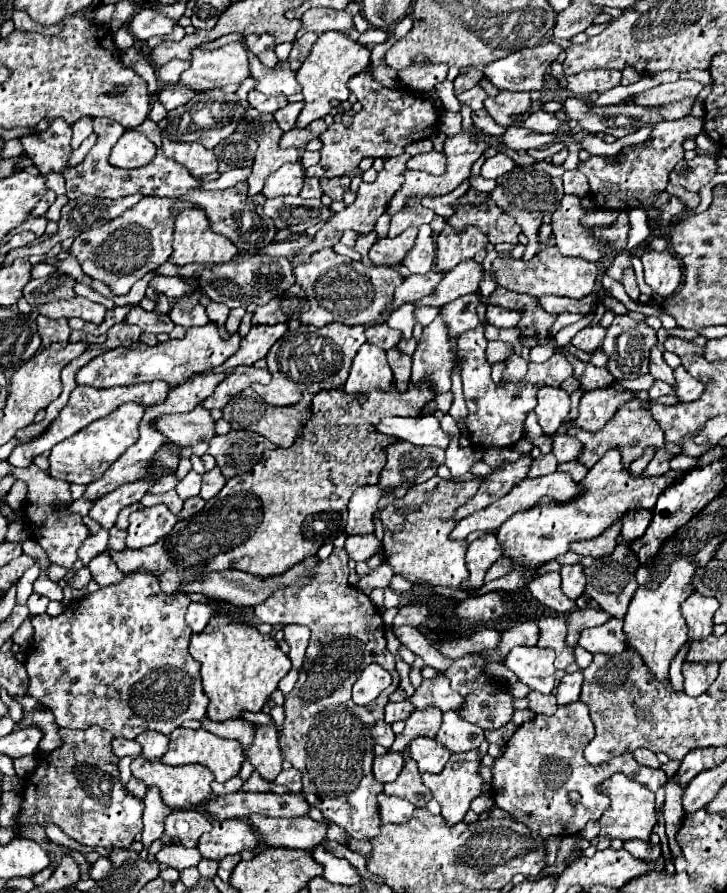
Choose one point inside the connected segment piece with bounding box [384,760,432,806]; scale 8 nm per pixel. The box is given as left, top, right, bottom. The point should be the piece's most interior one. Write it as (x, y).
(408, 785)

